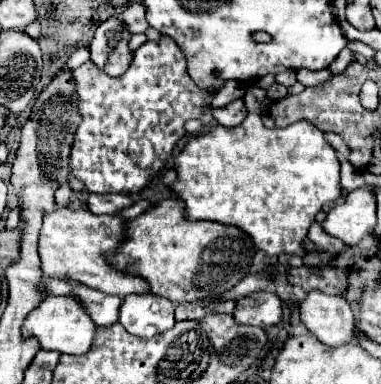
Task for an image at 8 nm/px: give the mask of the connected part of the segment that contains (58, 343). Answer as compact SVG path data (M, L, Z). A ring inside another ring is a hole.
M46 297L24 321L22 325L22 337L30 339L34 337L40 343L40 349L46 351L58 351L58 353L70 353L70 355L82 355L90 349L94 339L96 325L86 315L84 307L72 299L72 297Z

